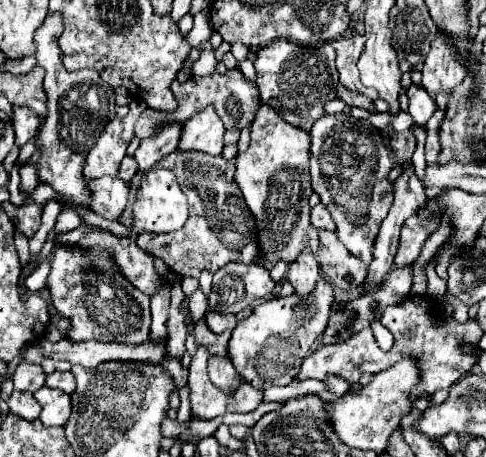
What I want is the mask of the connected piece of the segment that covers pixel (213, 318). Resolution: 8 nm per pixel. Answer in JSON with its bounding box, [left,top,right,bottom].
[204,307,252,333]

